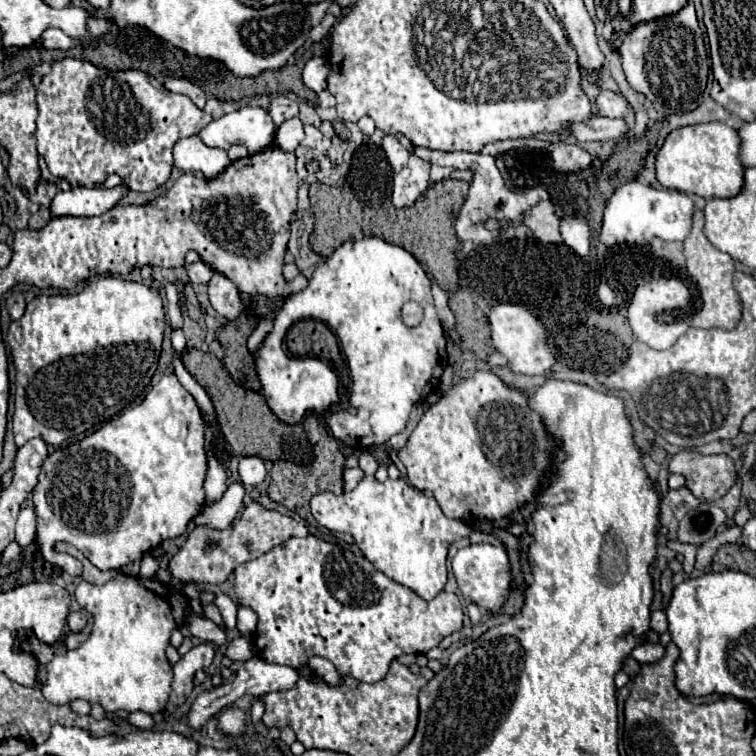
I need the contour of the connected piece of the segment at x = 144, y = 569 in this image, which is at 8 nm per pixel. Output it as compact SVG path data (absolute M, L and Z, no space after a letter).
M147 552L143 558L141 558L141 570L139 570L139 576L141 578L155 578L155 572L159 570L159 562L151 556L151 552Z

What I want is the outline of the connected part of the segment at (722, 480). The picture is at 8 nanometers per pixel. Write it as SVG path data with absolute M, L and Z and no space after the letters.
M695 450L671 456L669 474L681 474L685 486L701 500L723 496L737 480L735 462L729 456L703 456Z

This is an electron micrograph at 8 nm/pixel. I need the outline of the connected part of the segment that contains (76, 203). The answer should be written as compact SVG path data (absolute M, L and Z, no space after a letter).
M119 184L115 188L71 188L67 192L59 192L53 198L51 214L53 216L99 216L111 210L125 194L127 186Z

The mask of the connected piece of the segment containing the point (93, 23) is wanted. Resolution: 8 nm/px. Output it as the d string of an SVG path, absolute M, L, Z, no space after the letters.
M90 16L87 21L87 29L90 32L91 40L97 40L114 26L114 23L107 19L101 19Z

